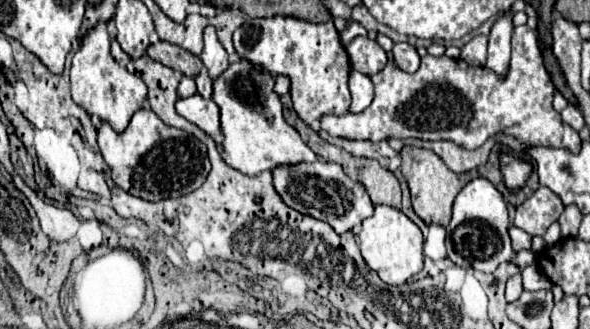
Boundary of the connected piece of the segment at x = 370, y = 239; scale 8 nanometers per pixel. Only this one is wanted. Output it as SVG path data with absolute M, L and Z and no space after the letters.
M375 206L375 214L363 220L359 232L361 254L371 270L391 286L399 286L415 276L423 268L423 234L417 224L413 224L401 210L391 206Z

